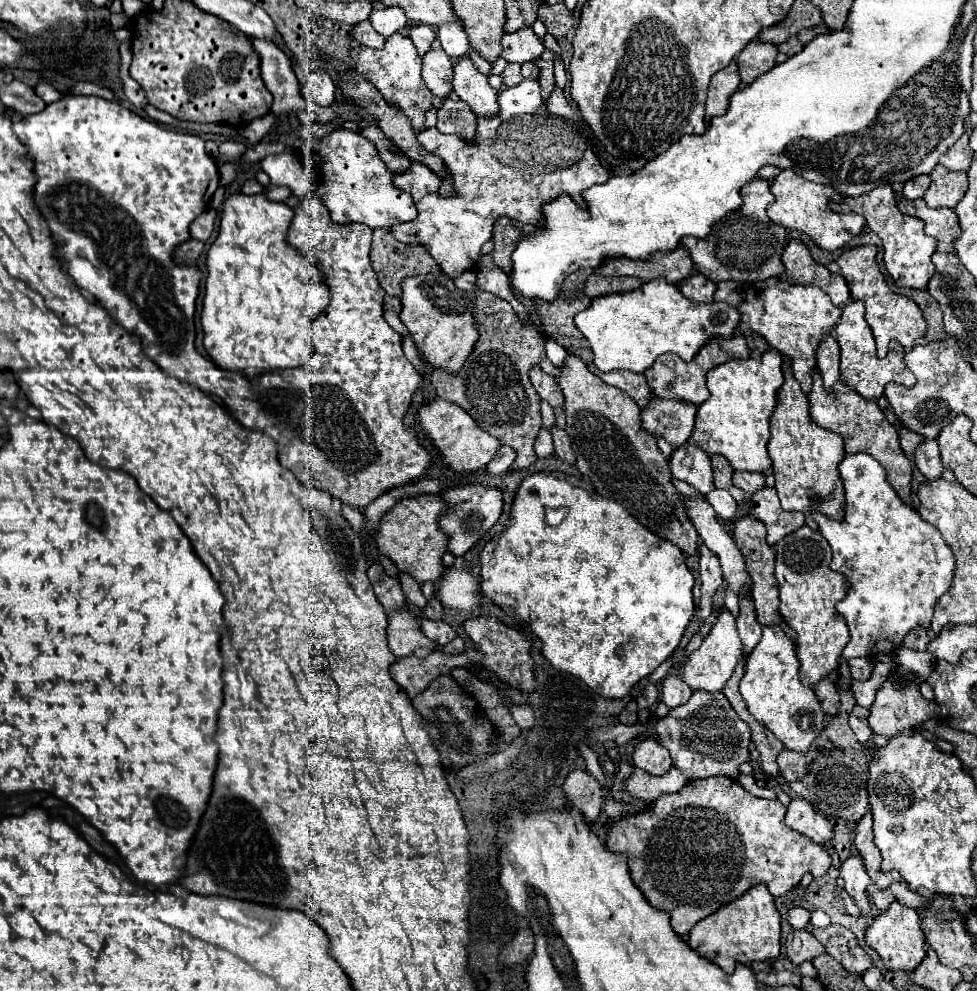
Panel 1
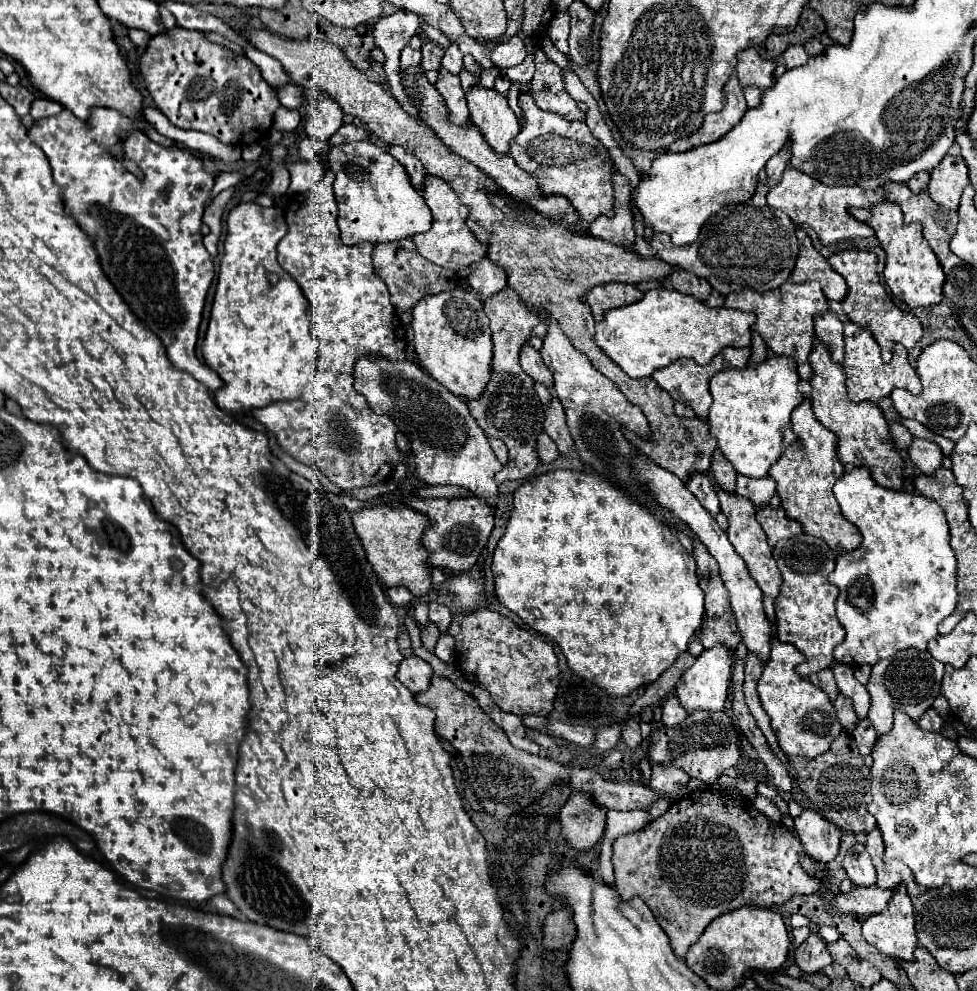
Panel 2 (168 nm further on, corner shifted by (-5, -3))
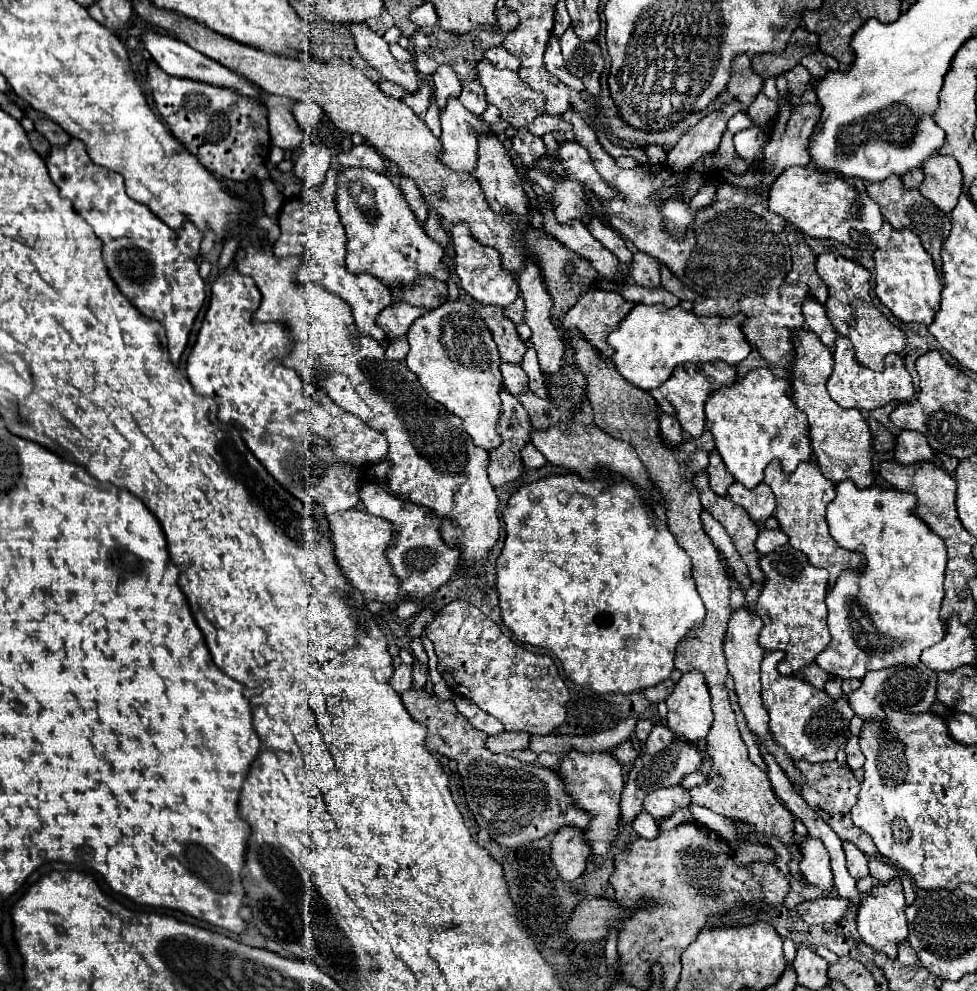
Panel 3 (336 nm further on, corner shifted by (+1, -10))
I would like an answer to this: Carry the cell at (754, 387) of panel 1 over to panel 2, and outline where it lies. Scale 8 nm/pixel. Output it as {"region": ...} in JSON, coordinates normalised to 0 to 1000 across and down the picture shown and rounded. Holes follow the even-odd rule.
{"region":[[[793,358],[777,368],[765,368],[760,372],[742,372],[728,380],[726,395],[730,409],[724,425],[736,453],[750,467],[754,477],[783,481],[797,459],[814,445],[810,415],[822,405],[816,386],[816,366],[803,358]]]}

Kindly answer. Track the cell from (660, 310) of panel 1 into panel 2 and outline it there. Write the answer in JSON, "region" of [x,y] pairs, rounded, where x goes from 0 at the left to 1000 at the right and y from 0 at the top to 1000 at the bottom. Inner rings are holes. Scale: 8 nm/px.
{"region":[[[672,290],[646,308],[619,314],[619,322],[609,324],[609,346],[644,380],[654,382],[666,380],[668,374],[699,360],[709,362],[713,368],[724,368],[742,350],[767,350],[771,324],[771,316],[744,310],[728,312],[707,298]]]}

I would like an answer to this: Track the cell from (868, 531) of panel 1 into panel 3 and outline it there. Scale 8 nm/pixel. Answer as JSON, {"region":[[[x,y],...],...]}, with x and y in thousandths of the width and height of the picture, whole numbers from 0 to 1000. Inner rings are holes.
{"region":[[[865,484],[857,488],[857,501],[849,509],[846,529],[849,539],[855,547],[865,555],[875,555],[885,559],[887,571],[883,577],[863,577],[855,591],[846,599],[849,614],[849,636],[851,648],[849,652],[834,664],[834,668],[851,682],[859,684],[877,684],[881,686],[892,676],[914,674],[920,670],[939,672],[941,662],[947,654],[963,648],[967,642],[967,630],[961,624],[965,597],[965,583],[969,571],[969,553],[965,545],[937,521],[934,511],[937,503],[930,496],[922,496],[916,492],[877,492],[873,486]]]}

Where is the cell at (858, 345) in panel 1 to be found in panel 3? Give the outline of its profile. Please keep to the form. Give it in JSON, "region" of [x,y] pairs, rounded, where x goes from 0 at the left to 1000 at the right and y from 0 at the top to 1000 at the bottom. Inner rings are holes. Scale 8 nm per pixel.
{"region":[[[857,341],[855,345],[855,369],[853,375],[846,383],[846,394],[849,400],[861,410],[861,412],[877,412],[877,414],[896,414],[902,412],[914,404],[928,406],[934,402],[937,392],[932,387],[932,377],[928,375],[924,361],[920,357],[910,357],[906,361],[906,373],[904,375],[894,375],[889,371],[883,371],[877,367],[875,357],[873,357],[873,347],[869,341]]]}

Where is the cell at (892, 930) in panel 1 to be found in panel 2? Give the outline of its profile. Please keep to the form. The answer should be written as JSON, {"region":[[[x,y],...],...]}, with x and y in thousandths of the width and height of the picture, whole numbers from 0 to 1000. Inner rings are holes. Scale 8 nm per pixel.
{"region":[[[918,893],[914,899],[914,907],[908,915],[908,919],[900,921],[900,923],[892,923],[885,931],[883,931],[883,946],[887,952],[896,954],[904,964],[914,966],[914,968],[926,968],[926,970],[934,970],[937,964],[934,960],[939,958],[939,939],[937,939],[937,921],[934,921],[934,911],[932,905],[928,903],[926,893]]]}

